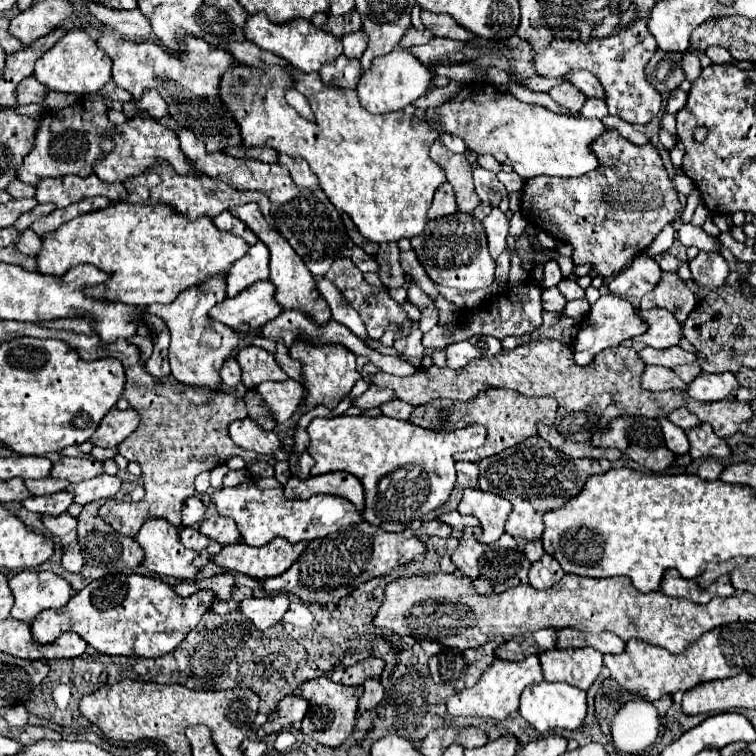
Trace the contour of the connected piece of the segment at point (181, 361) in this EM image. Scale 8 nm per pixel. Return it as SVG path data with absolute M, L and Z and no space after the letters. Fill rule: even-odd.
M208 277L204 285L196 285L196 289L186 289L176 297L172 305L150 305L146 311L152 315L158 315L164 319L172 333L172 343L170 343L170 369L176 381L182 381L186 385L196 385L196 387L208 387L208 389L220 389L220 367L226 361L226 357L232 353L232 349L238 345L238 333L220 323L212 321L208 317L208 311L218 305L220 301L226 299L226 281L220 281L220 277ZM204 329L212 329L220 333L220 347L210 349L200 345L200 337Z

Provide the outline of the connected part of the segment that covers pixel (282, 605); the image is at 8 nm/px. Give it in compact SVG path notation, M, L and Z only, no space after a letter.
M278 593L274 597L262 597L262 599L250 597L238 603L242 615L248 617L254 623L254 627L260 631L276 625L284 617L288 605L290 601L288 601L288 595L284 593Z

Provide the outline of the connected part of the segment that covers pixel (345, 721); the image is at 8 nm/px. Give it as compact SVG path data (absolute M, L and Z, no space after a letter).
M318 677L302 683L294 689L294 695L304 697L308 701L308 713L302 719L302 733L312 737L314 741L328 745L328 747L340 747L352 733L356 723L356 709L358 709L358 697L362 693L362 687L346 687L342 683L334 683L328 677Z

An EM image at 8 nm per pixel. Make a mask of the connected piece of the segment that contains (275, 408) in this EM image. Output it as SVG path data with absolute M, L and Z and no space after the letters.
M294 379L282 383L260 383L256 391L262 395L278 423L288 421L304 399L304 387Z

